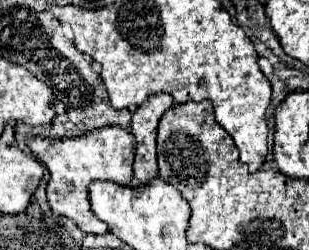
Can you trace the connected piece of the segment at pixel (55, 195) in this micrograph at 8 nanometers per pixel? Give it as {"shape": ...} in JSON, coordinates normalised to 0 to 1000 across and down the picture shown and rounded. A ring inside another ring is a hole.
{"shape":[[[340,504],[307,528],[282,528],[275,544],[243,552],[146,552],[100,544],[87,584],[107,616],[159,672],[159,736],[152,736],[152,800],[172,848],[217,864],[249,888],[249,904],[288,936],[340,936],[346,896],[327,888],[288,816],[288,736],[307,720],[359,720],[359,728],[424,728],[430,712],[430,624],[437,624],[437,544],[392,504]]]}

